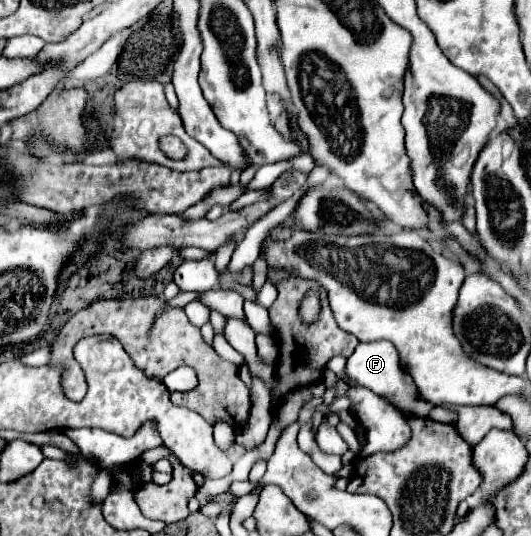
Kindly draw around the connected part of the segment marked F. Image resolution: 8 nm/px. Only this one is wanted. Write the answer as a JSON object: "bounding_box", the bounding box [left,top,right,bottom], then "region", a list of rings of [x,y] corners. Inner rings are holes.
{"bounding_box":[347,340,433,416],"region":[[[377,340],[377,342],[367,342],[367,344],[361,342],[355,348],[355,352],[351,354],[351,358],[347,360],[347,376],[351,380],[359,382],[361,386],[367,386],[377,396],[383,396],[393,406],[399,406],[401,412],[407,412],[411,416],[427,416],[433,410],[433,404],[419,398],[419,392],[417,392],[413,378],[407,376],[407,372],[401,368],[399,358],[397,358],[397,350],[387,340]]]}

